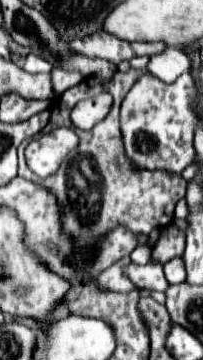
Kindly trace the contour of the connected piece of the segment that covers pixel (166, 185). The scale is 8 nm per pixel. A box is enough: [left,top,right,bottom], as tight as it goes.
[17,69,187,283]

